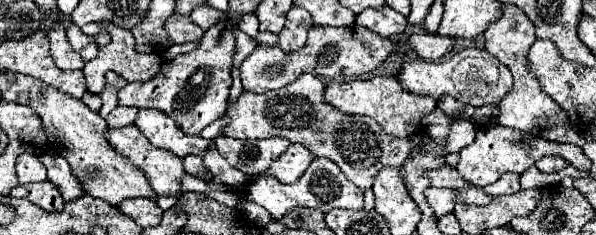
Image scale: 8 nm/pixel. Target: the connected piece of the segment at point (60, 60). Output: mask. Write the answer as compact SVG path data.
M54 24L54 28L50 28L48 32L48 38L50 38L50 52L58 68L62 70L82 70L84 68L84 60L80 52L72 50L72 46L68 44L66 28L62 24Z

